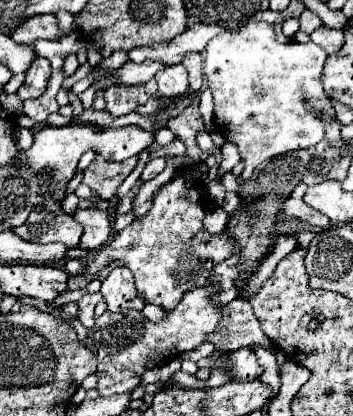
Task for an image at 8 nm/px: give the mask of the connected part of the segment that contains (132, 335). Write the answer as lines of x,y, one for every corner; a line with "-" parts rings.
199,287
191,289
181,297
173,313
165,313
159,323
151,323
141,311
105,311
101,317
95,317
95,327
87,331
89,349
97,357
97,391
99,395
115,395
133,391
141,383
141,375
157,361
167,361
185,353
205,341
209,333
215,331
221,315
219,307
211,301
217,287

